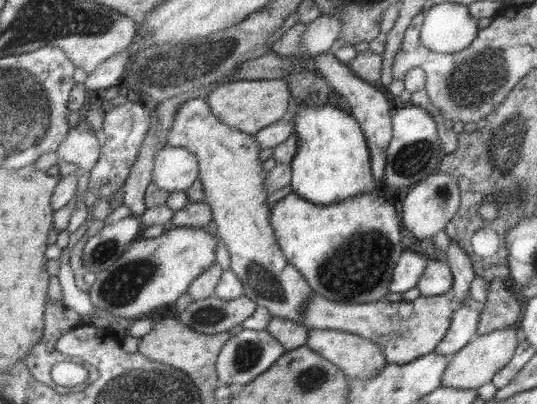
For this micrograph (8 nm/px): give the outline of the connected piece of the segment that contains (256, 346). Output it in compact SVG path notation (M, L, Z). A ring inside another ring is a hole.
M241 329L239 333L231 335L219 350L215 362L217 385L242 386L250 382L255 376L262 374L272 363L275 363L285 349L266 331Z

